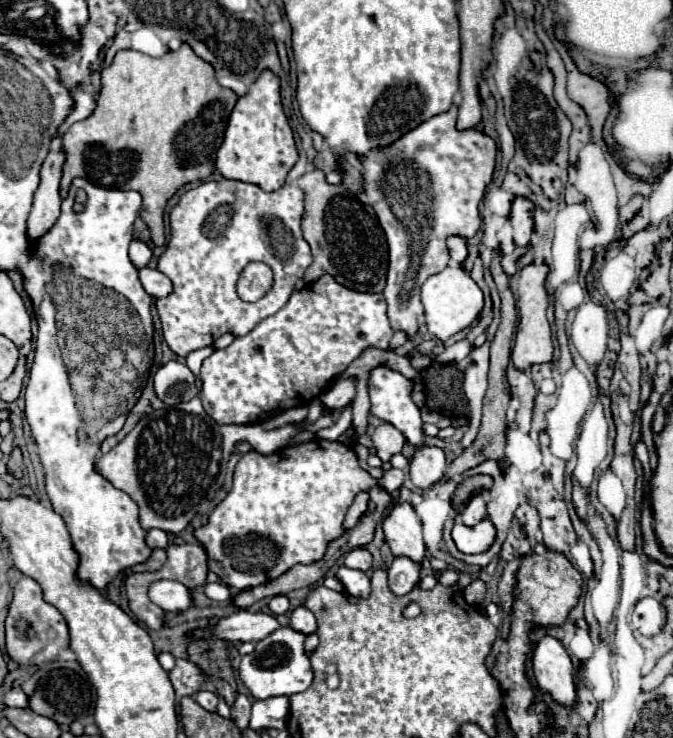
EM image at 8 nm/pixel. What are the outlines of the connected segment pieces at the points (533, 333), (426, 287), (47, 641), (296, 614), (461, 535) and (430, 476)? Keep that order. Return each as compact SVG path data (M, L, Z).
M530 264L520 272L520 322L518 322L518 332L516 332L516 346L512 350L512 362L518 370L528 370L534 364L544 364L552 360L552 336L550 336L550 324L546 318L548 310L548 292L544 286L548 274L546 264Z
M450 264L442 272L432 274L422 284L422 306L424 306L424 312L426 312L428 332L438 340L438 346L434 348L434 354L440 354L444 350L442 344L448 338L452 338L460 330L468 328L478 318L478 314L484 306L484 298L482 298L482 290L470 278L470 274L462 266Z
M24 576L14 586L14 600L6 616L6 654L20 666L38 666L42 662L56 660L58 650L64 648L68 648L68 626L64 616L54 606L44 602L38 582L34 578Z
M298 606L290 616L290 626L292 626L292 630L296 630L300 634L310 636L316 632L316 618L304 606Z
M482 520L476 526L466 526L466 524L456 524L452 528L452 540L456 548L464 554L480 554L488 550L494 542L494 526L490 520Z
M418 448L414 454L414 460L410 462L410 480L416 488L428 490L434 484L440 482L440 478L446 472L446 458L440 448Z

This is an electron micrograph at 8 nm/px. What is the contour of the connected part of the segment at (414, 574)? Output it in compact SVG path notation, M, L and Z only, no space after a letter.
M396 556L388 568L388 584L398 596L408 594L420 582L420 566L408 556Z

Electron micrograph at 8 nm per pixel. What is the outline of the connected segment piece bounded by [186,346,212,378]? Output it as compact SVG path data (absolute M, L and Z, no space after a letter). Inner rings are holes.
M208 346L208 348L200 348L200 350L190 352L190 354L186 356L186 366L194 372L196 378L200 376L200 364L202 364L202 360L208 358L210 354L212 354L212 346Z

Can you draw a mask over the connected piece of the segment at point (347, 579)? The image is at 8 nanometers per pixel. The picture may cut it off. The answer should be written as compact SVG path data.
M340 566L334 576L342 582L346 594L356 596L356 598L366 598L370 594L370 578L360 570L350 570L350 568Z

